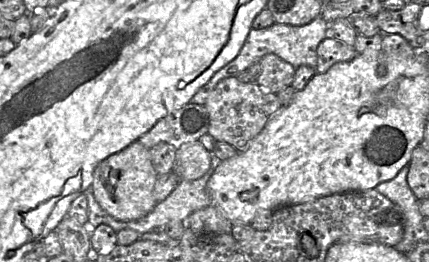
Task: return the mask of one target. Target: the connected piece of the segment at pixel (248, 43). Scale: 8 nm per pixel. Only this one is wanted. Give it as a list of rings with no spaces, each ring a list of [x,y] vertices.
[[[319,16],[306,25],[276,23],[263,29],[251,29],[239,55],[230,63],[218,70],[193,96],[191,102],[195,104],[205,104],[211,92],[221,80],[238,76],[243,71],[246,71],[249,65],[259,62],[266,54],[276,54],[283,60],[292,64],[295,69],[301,65],[307,65],[316,69],[317,47],[320,42],[326,38],[328,25],[329,23]]]

